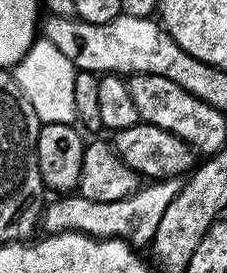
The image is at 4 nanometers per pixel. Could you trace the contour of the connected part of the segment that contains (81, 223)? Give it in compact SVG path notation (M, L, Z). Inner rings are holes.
M177 178L150 181L139 186L135 195L120 201L88 201L81 197L66 197L58 211L57 226L63 231L79 231L82 235L93 235L96 239L122 239L131 247L142 249L153 241L160 217L164 217L168 205L172 205L179 186Z

